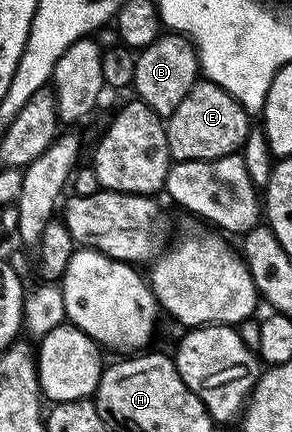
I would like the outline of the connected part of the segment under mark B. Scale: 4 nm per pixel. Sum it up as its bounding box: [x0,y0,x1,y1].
[133,31,200,119]

